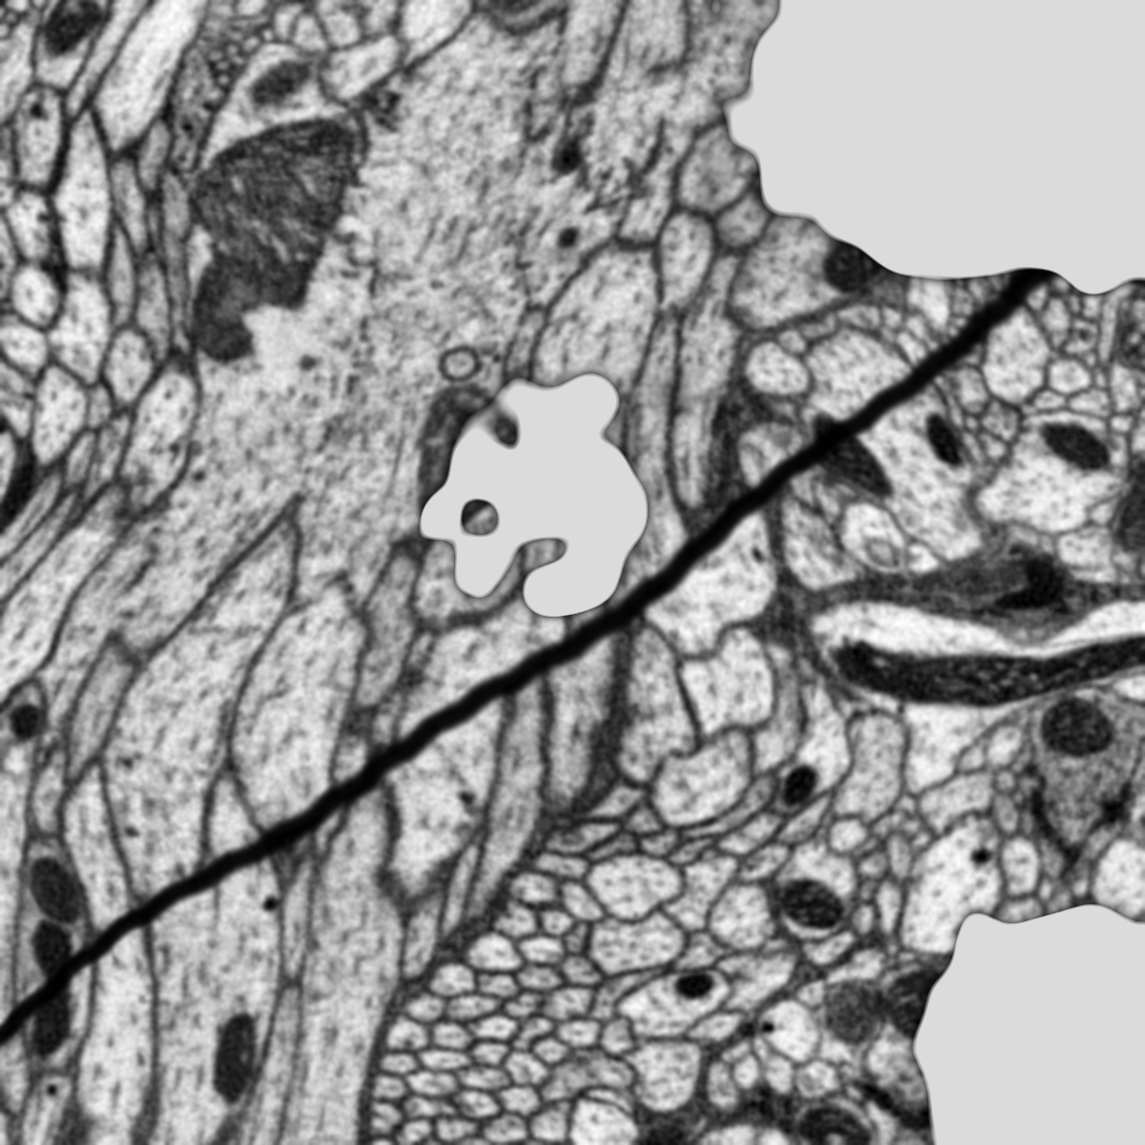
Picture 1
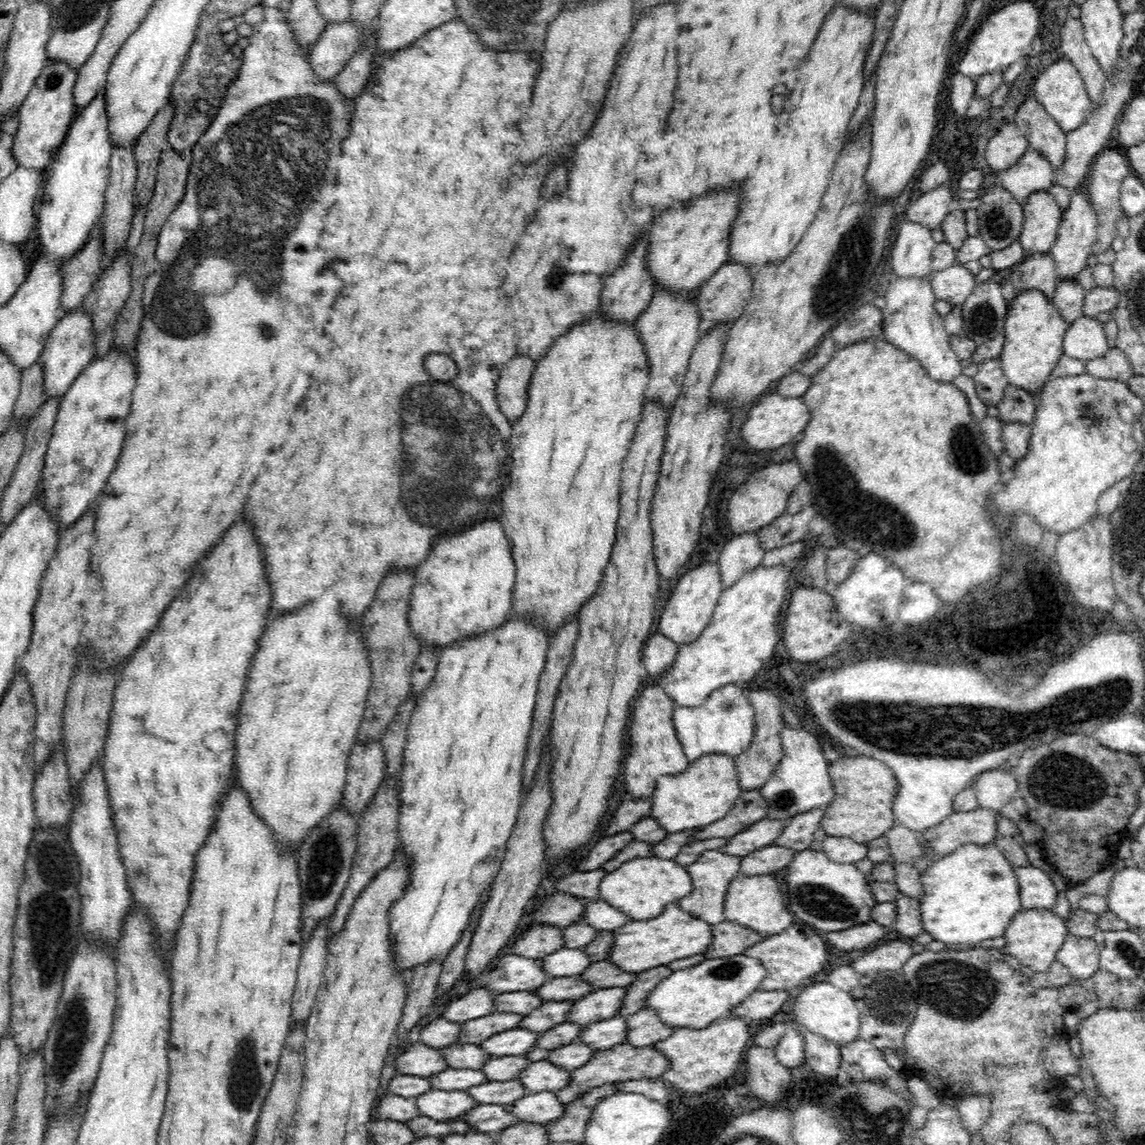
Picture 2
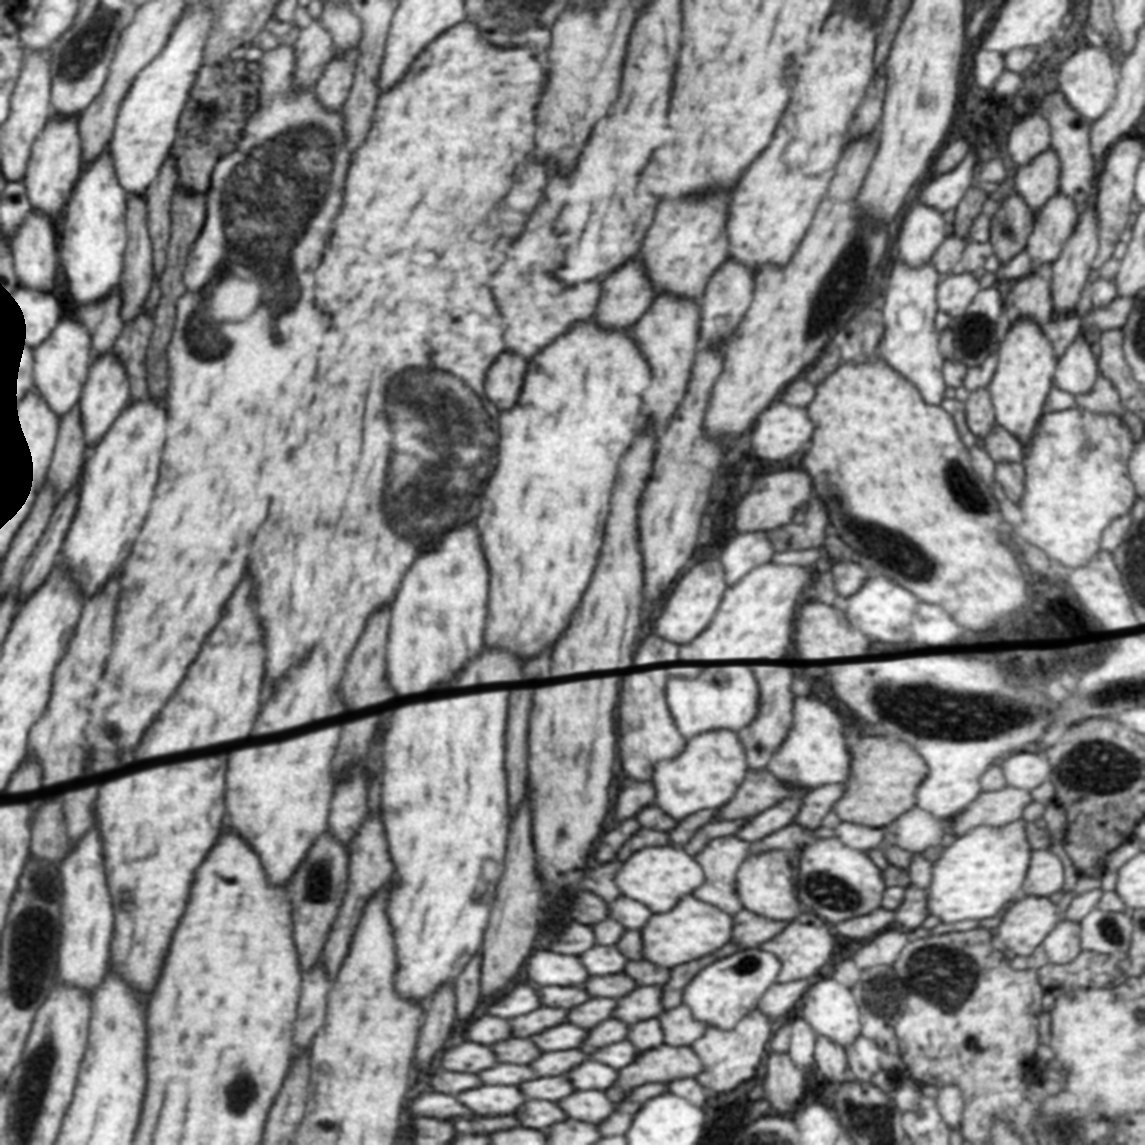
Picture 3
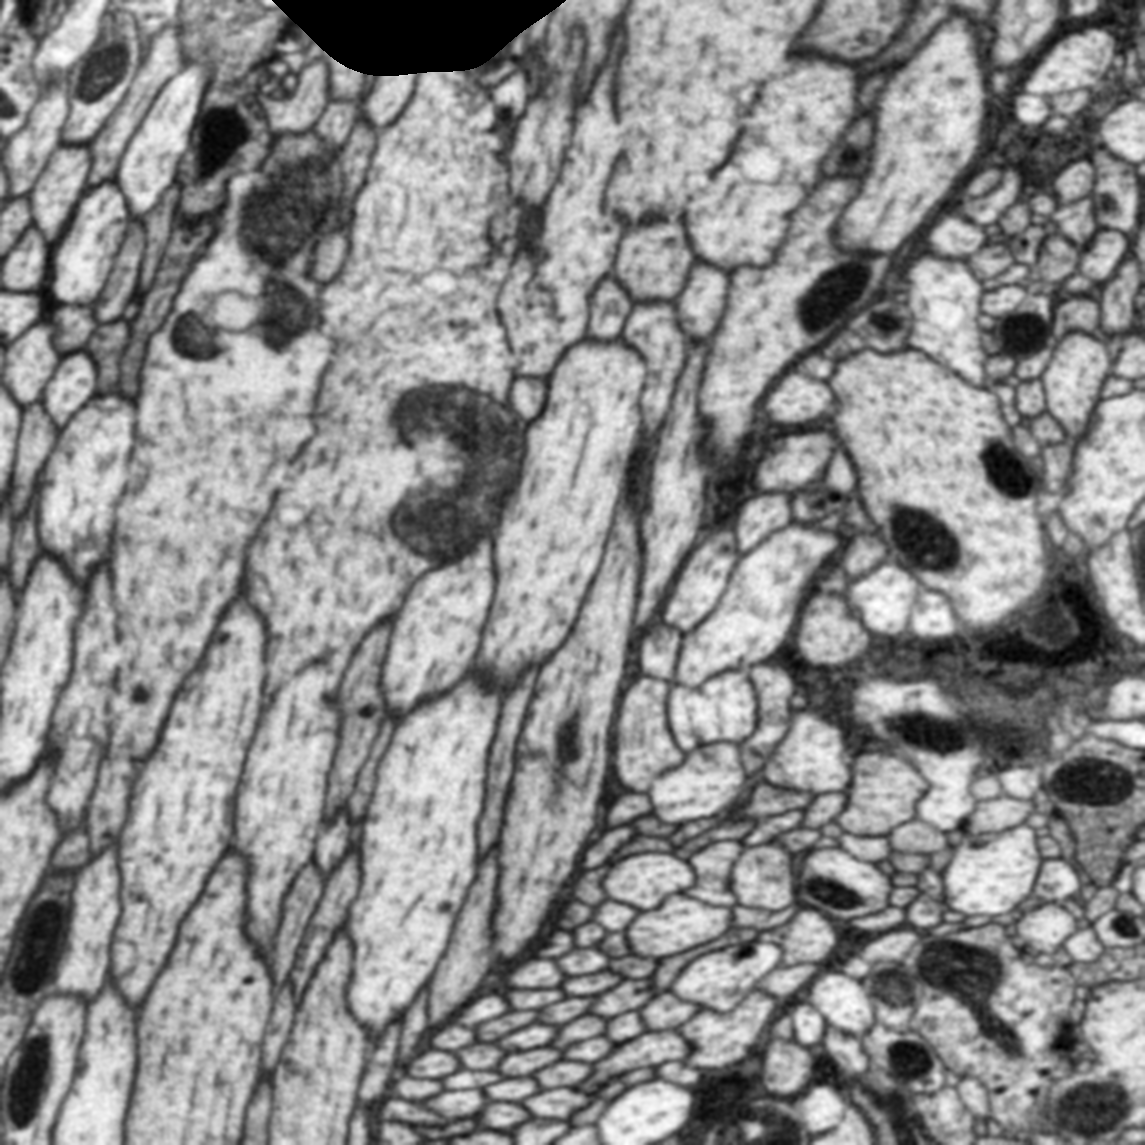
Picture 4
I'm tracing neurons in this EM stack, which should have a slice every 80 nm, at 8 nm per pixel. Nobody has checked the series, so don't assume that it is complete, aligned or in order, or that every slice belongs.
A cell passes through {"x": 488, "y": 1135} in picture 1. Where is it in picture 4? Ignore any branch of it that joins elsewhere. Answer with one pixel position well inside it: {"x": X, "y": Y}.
{"x": 534, "y": 1136}

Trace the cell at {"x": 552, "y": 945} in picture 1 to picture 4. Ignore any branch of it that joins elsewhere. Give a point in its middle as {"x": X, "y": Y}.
{"x": 581, "y": 962}

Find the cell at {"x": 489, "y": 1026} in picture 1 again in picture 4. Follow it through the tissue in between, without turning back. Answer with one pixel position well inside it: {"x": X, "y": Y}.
{"x": 537, "y": 1035}

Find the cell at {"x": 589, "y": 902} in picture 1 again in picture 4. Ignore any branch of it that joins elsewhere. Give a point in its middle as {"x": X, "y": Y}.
{"x": 615, "y": 917}

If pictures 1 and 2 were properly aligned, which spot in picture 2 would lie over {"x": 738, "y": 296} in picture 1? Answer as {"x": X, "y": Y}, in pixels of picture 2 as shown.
{"x": 731, "y": 354}

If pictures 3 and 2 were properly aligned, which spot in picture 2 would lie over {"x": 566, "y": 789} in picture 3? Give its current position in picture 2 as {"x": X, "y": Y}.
{"x": 574, "y": 800}

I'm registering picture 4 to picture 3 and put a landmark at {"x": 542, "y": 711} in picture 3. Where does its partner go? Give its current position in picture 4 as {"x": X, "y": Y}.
{"x": 534, "y": 729}

